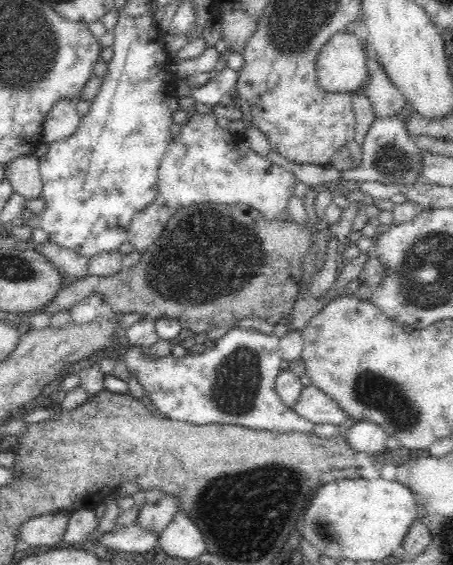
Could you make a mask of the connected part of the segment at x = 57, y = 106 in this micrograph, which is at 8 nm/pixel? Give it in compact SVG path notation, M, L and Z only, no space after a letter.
M62 96L48 110L43 122L42 143L51 143L68 139L78 129L80 116L76 110L77 99Z

